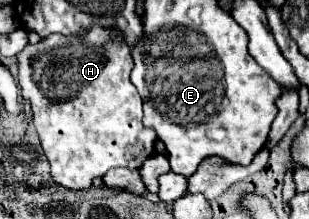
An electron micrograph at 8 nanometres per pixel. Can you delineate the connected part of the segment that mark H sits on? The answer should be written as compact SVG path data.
M94 25L84 39L54 33L36 45L26 45L16 57L22 97L30 101L34 127L50 163L52 179L58 185L74 191L88 189L92 179L102 177L108 169L140 169L142 163L156 153L158 137L154 129L142 125L142 99L130 81L134 69L130 47L122 43L114 31Z

